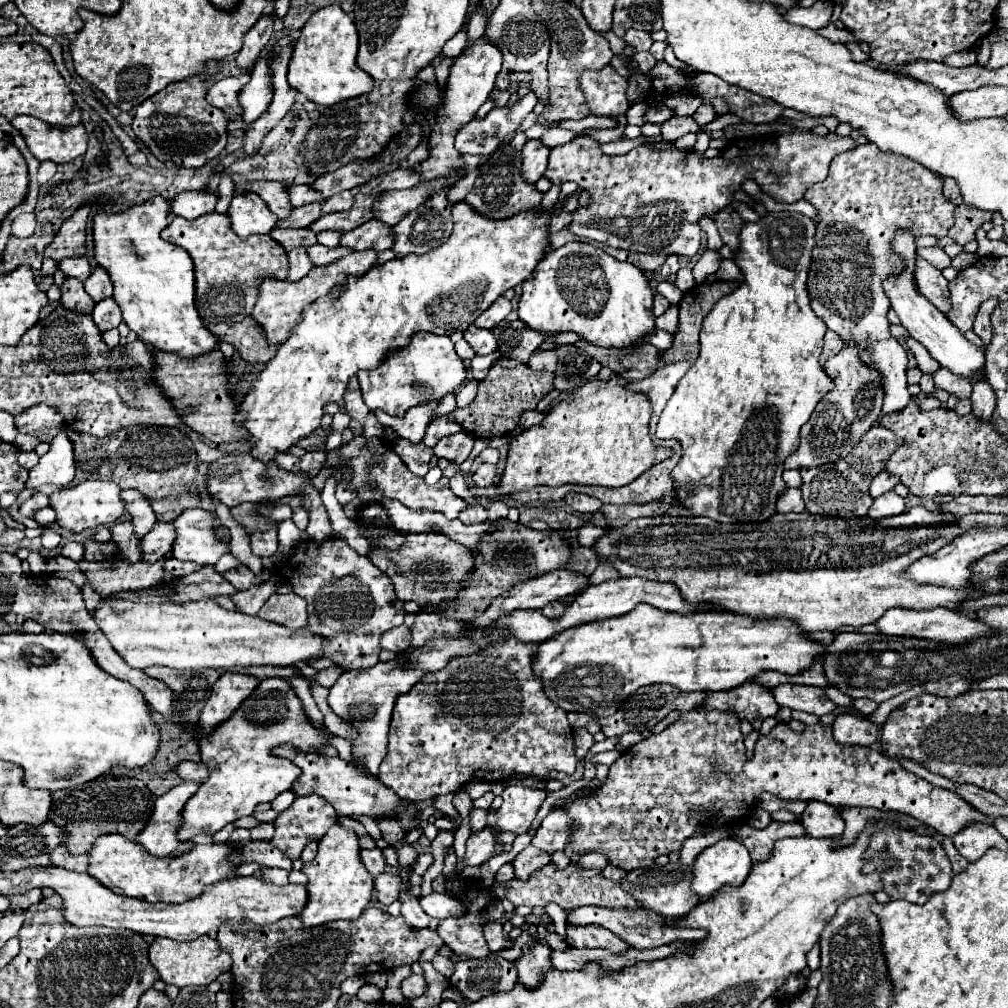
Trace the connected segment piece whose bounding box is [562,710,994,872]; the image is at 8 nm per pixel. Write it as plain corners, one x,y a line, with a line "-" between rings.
690,710
682,712
680,720
668,726
662,734
652,734
650,738
630,746
620,754
620,758
610,766
610,774
598,794
592,794
584,800
574,800
562,808
572,820
580,826
570,834
570,844
574,852
600,852
610,858
612,866
624,868
626,872
642,866
650,866
658,856
678,852
682,842
698,832
704,812
714,812
718,824
740,820
750,814
756,804
756,798
762,792
770,792
782,800
820,800
832,806
862,806
892,810
914,816
916,820
932,826
942,836
954,836
966,824
992,824
994,820
986,818
970,806
966,800
958,798
956,792
938,788
916,774
900,766
900,762
882,756
880,752
866,746
838,746
832,738
832,726
806,726
802,734
796,734
788,724
780,722
770,732
770,736
760,736
756,742
756,752
752,760
746,760
744,736
740,732
740,720
728,712
702,712

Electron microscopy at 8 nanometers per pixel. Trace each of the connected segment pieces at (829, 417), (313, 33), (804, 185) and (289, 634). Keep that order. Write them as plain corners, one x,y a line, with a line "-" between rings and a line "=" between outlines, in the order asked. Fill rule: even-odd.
854,344
846,346
836,356
824,362
826,376
832,378
834,390
816,406
810,420
802,426
800,446
794,454
790,454
784,462
784,468
806,468
806,466
822,466
830,462
838,462
838,458
846,458
854,444
860,442
862,434
866,434
872,424
878,420
884,400
882,378
874,368
868,368
858,358
858,348
=
326,6
310,16
294,42
294,52
288,64
288,82
294,90
320,106
332,106
360,96
374,88
374,80
364,70
358,70
356,52
358,32
352,18
340,6
=
796,128
792,132
778,134
774,142
768,140
752,144
752,138
735,140
716,158
700,156
694,150
652,150
648,146
634,148
624,156
606,156
594,138
582,136
564,146
552,148
544,176
556,186
564,182
576,182
580,190
586,190
590,194
588,208
574,210
572,222
568,224
568,230
574,236
632,252
694,256
700,248
700,220
704,216
712,218
714,214
730,206
734,202
734,194
742,188
744,180
754,180
760,190
772,196
776,202
798,202
810,186
826,178
832,158
850,148
854,148
852,138
840,138
836,134
818,136
814,132
=
100,600
100,608
94,612
94,618
100,630
106,634
114,650
126,660
132,668
148,668
154,664
162,664
176,670
200,670
200,668
234,668
234,666
292,666
296,662
304,662
308,658
322,658
322,648
326,640
322,636
310,634
306,628
296,632
288,630
286,626
262,620
258,616
248,616
234,610
220,608
214,600
200,600
200,602
184,602
184,604
144,604
144,602
130,602
130,600
-
112,602
120,604
120,612
112,610

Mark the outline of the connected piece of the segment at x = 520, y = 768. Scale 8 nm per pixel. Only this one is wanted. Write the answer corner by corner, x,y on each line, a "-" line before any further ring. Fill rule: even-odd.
500,638
480,654
452,658
446,670
424,674
410,692
400,694
392,712
388,754
380,764
380,782
400,798
418,802
450,792
456,794
472,780
502,782
516,774
550,778
554,770
574,774
572,728
566,712
546,698
542,682
532,670
536,646
534,642
518,642
518,638

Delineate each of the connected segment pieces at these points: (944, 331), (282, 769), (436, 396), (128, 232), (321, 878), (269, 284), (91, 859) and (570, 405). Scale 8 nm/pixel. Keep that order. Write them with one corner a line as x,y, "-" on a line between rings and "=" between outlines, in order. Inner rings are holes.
900,230
894,238
894,250
898,254
902,254
902,258
906,260
906,268
902,274
898,276
890,276
884,282
884,292
892,302
894,312
900,318
900,324
908,330
908,334
918,340
934,360
938,360
938,364
946,370
950,370
956,376
968,378
976,372
984,372
984,350
978,348
976,344
968,342
962,332
946,318
946,314
942,314
938,308
934,308
924,296
918,294
918,290
914,288
914,236
908,230
=
282,678
262,680
230,720
218,726
210,738
200,736
202,762
208,766
210,776
190,802
186,802
186,808
182,808
184,826
178,832
178,840
188,842
196,834
216,834
226,824
250,816
258,804
272,802
280,792
290,790
292,782
300,776
300,768
286,758
272,756
270,750
274,746
292,744
300,750
316,752
316,748
328,744
330,738
332,734
328,730
316,730
312,726
302,702
=
418,332
404,350
386,358
376,370
360,370
356,376
368,408
380,408
390,416
402,418
402,414
412,406
420,406
422,402
440,402
446,394
456,392
466,380
466,368
456,356
454,344
448,336
=
154,196
144,204
132,206
124,212
98,212
94,216
94,260
102,266
112,284
114,300
122,310
126,326
138,334
138,338
156,350
176,352
184,358
206,354
218,348
218,338
202,326
202,320
194,306
194,268
192,258
176,244
168,244
160,238
160,232
170,224
170,204
162,196
=
334,824
318,844
320,848
316,858
302,866
302,872
308,876
308,904
300,914
302,926
314,928
332,920
356,920
368,906
374,892
372,874
366,872
360,860
358,836
340,824
=
364,250
364,252
352,252
330,266
312,268
304,278
300,278
296,282
264,278
262,286
258,288
260,294
258,294
258,300
256,300
250,316
254,318
256,324
260,324
264,328
268,344
282,344
286,340
288,332
300,322
300,314
302,314
304,306
316,302
320,296
330,294
336,286
344,286
348,276
362,276
370,266
374,266
374,262
376,262
376,250
=
104,834
96,838
94,846
88,850
88,874
102,886
108,886
114,894
142,898
146,902
180,904
200,896
204,886
232,878
234,866
230,866
226,860
228,852
228,844
210,844
196,846
180,858
154,858
146,854
140,844
126,840
120,834
=
614,376
610,382
602,382
598,378
586,382
582,388
578,388
574,394
558,402
546,418
532,426
522,430
508,448
508,462
504,468
504,474
498,482
496,494
510,496
514,492
530,490
534,486
564,486
564,484
584,484
584,486
606,486
606,488
618,488
626,486
632,480
636,480
640,474
644,474
654,464
666,460
672,456
670,448
658,448
650,440
648,424
652,416
652,406
646,402
648,398
644,394
636,394
626,390
620,384
620,378

